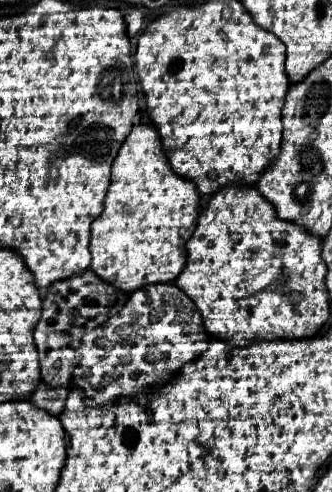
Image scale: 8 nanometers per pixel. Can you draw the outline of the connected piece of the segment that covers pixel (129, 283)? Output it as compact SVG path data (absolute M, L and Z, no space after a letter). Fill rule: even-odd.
M135 125L113 161L111 187L105 197L105 209L91 225L91 269L95 269L95 275L99 275L105 283L111 283L123 293L133 293L155 283L173 283L187 263L185 243L195 231L199 203L201 197L195 189L195 183L175 175L169 167L155 127Z

